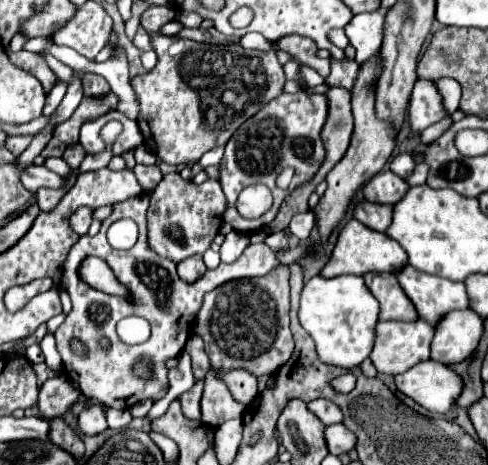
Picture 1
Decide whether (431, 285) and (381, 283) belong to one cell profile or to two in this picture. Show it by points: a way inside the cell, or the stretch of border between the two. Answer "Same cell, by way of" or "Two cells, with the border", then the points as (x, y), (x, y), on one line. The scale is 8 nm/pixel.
Two cells, with the border (395, 273), (398, 283), (401, 285), (402, 291), (405, 292), (407, 298), (411, 300), (412, 305), (415, 307), (415, 310), (417, 310), (418, 319)

